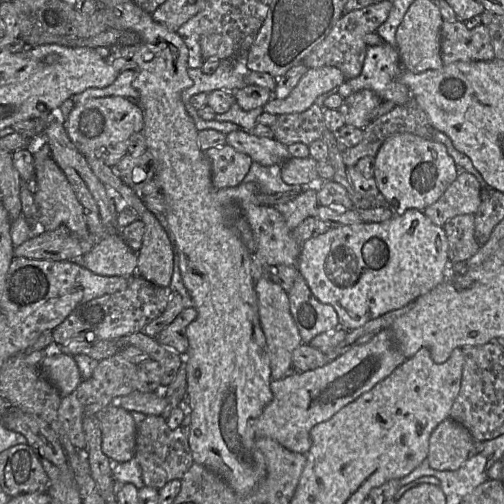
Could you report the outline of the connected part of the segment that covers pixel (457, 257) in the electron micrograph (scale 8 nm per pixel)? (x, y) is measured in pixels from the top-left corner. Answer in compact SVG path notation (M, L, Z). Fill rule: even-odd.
M475 215L455 216L443 228L448 239L450 263L469 260L481 247L475 238Z

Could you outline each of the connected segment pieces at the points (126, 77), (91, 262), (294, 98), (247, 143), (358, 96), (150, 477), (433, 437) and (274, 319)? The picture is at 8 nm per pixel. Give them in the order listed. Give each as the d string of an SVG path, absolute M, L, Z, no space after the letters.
M123 70L119 73L115 81L104 88L89 88L85 91L72 96L72 100L76 105L82 105L90 98L100 98L108 96L121 96L132 102L137 102L139 97L138 90L134 87L137 78L136 70Z
M120 232L112 233L99 240L88 253L71 261L101 276L132 277L137 272L137 254L127 245Z
M324 66L308 69L286 98L272 97L263 106L263 112L274 115L304 112L320 95L338 88L344 81L346 81L344 75L336 67Z
M243 129L226 134L226 142L263 166L282 165L291 157L287 146L278 140L258 137Z
M364 89L345 98L338 110L346 124L363 129L371 122L372 112L381 103L382 100L373 91Z
M146 416L137 426L135 457L142 469L145 486L161 489L172 480L181 480L194 463L189 446L191 416L185 416L176 429L170 429L162 416Z
M451 417L443 420L430 435L430 467L439 471L459 469L470 457L474 441L471 433L463 425Z
M261 277L255 282L258 296L259 316L266 337L266 349L270 360L272 380L277 380L289 374L292 368L292 353L301 345L302 339L293 319L288 293L268 277Z

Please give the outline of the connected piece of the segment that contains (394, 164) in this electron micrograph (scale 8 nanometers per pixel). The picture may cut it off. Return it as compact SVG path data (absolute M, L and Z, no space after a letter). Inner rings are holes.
M411 133L391 135L375 156L374 179L395 215L402 215L408 209L425 210L440 198L458 174L459 167L442 143Z

